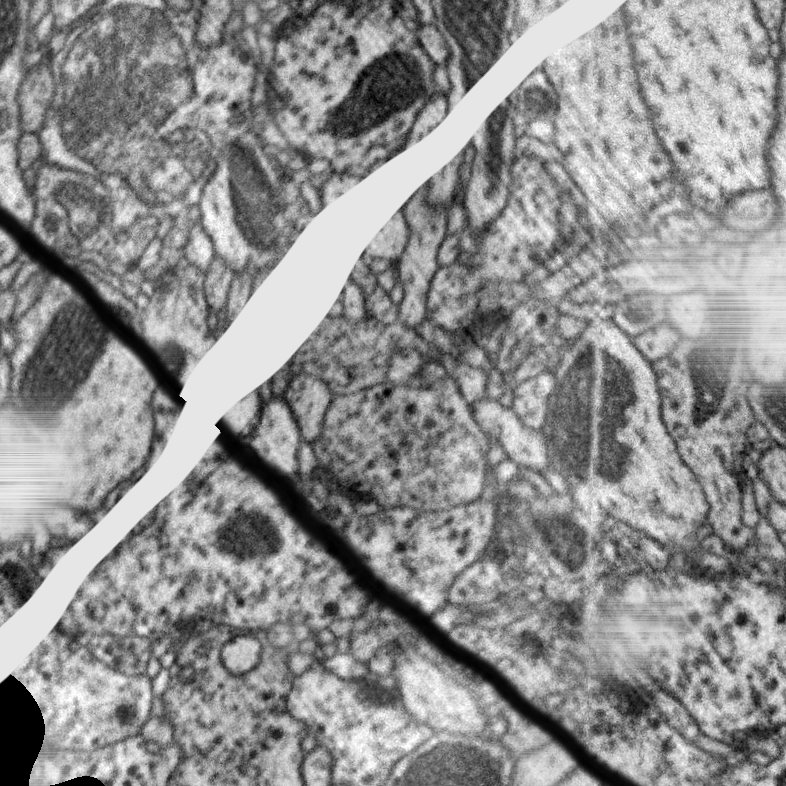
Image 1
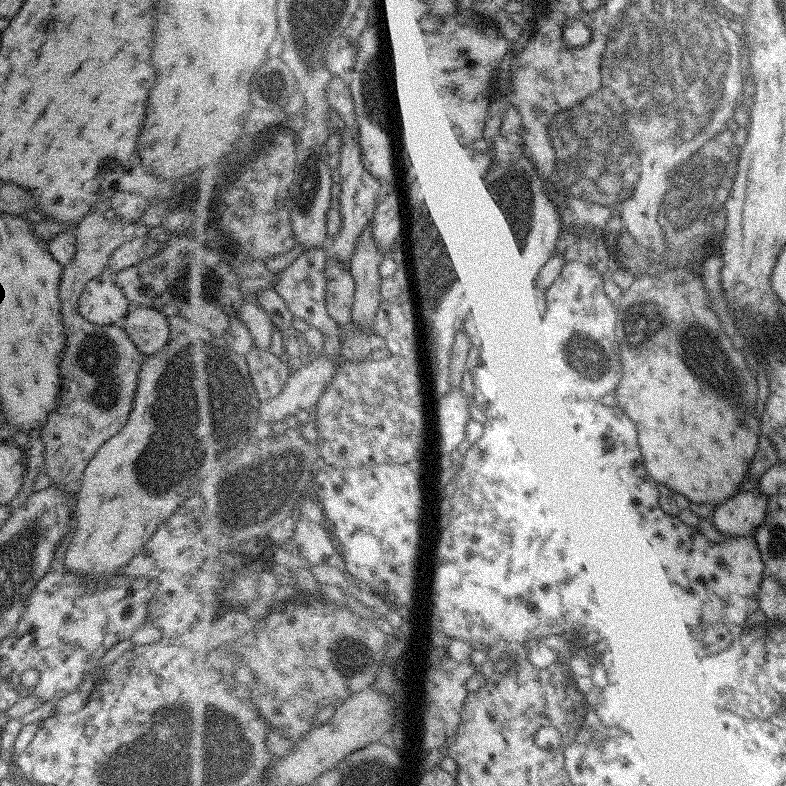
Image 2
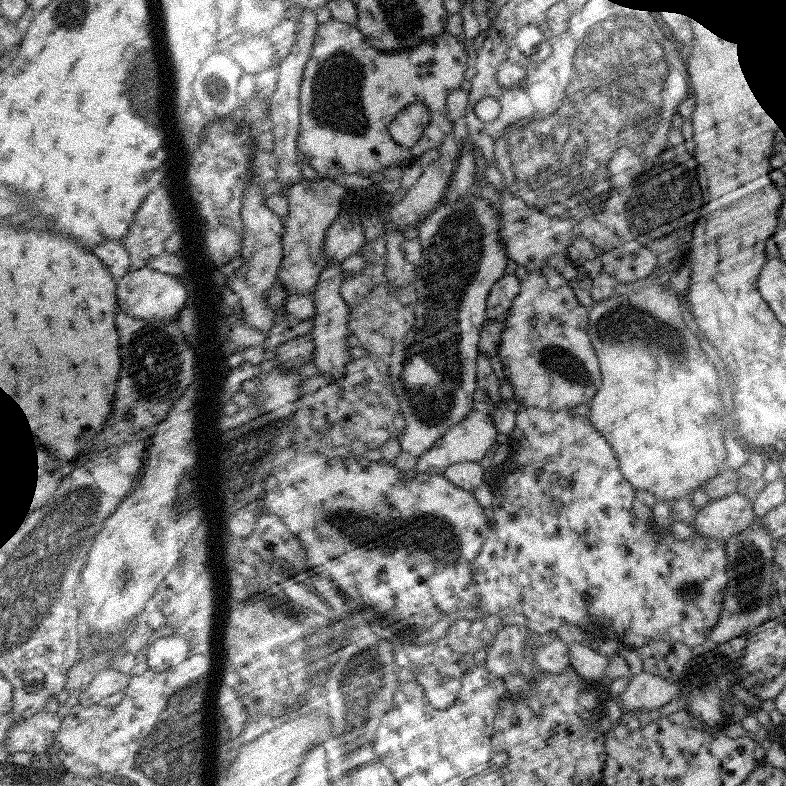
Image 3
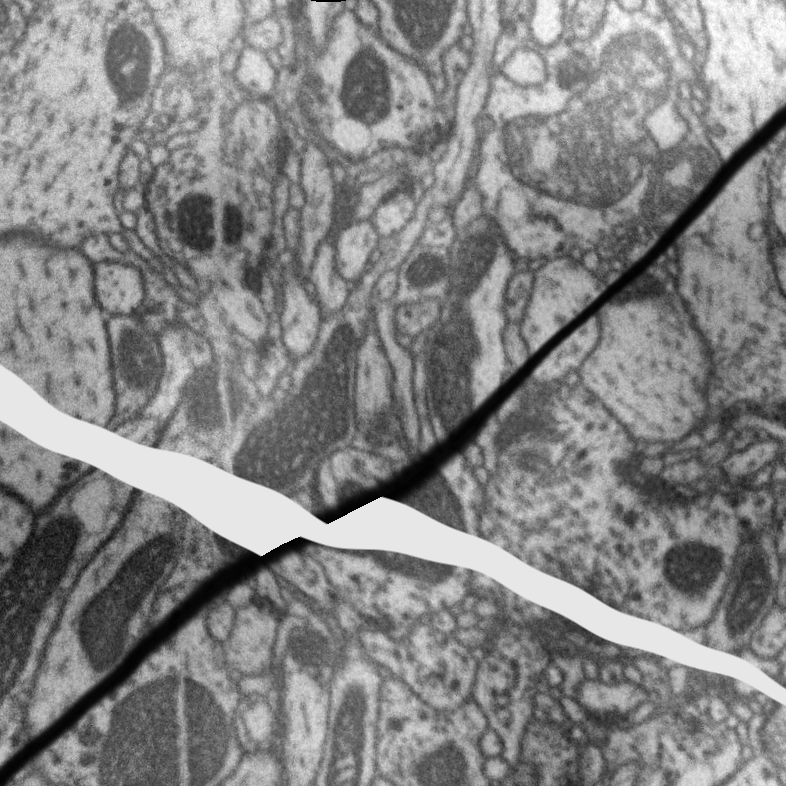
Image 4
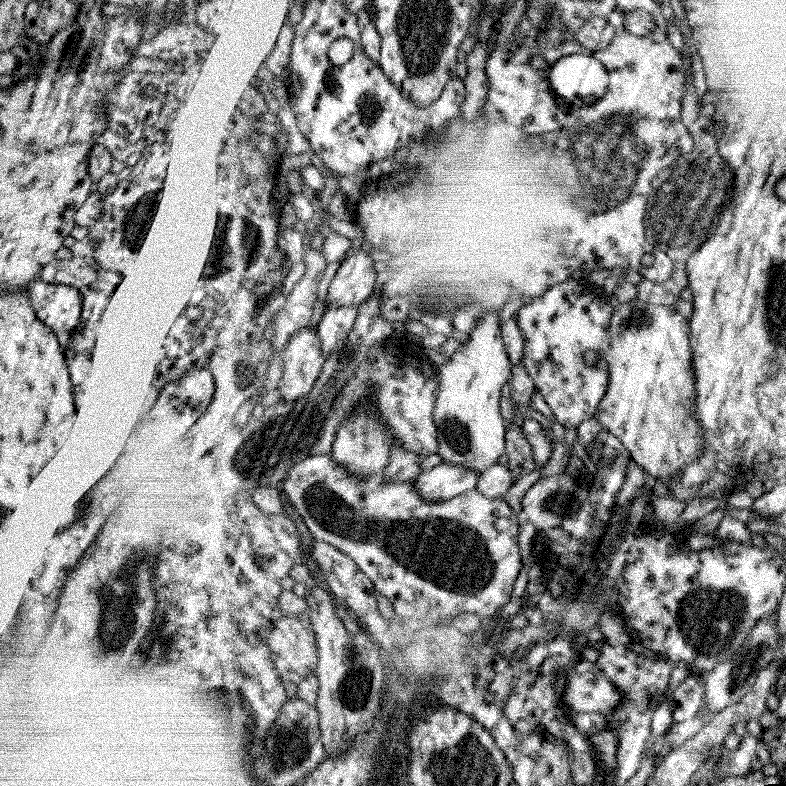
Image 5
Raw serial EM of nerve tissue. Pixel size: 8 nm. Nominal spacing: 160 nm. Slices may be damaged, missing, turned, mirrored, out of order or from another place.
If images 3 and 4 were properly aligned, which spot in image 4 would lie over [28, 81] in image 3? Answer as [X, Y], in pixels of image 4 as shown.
[25, 59]

